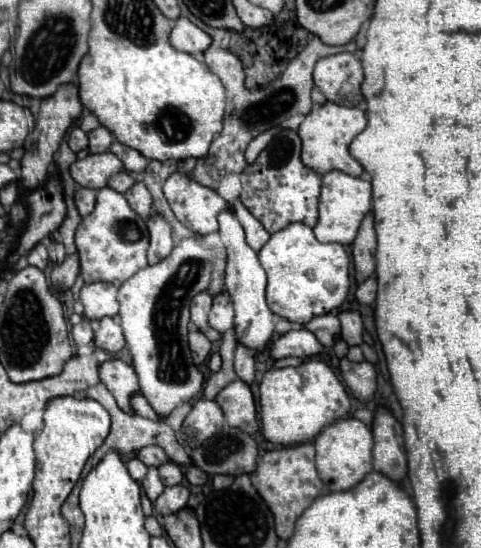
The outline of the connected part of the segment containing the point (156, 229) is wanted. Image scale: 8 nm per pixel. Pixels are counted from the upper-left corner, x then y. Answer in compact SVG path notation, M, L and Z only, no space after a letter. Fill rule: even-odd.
M156 214L148 218L148 230L150 230L148 264L156 264L158 260L162 260L162 256L168 256L174 248L172 226L160 214Z

